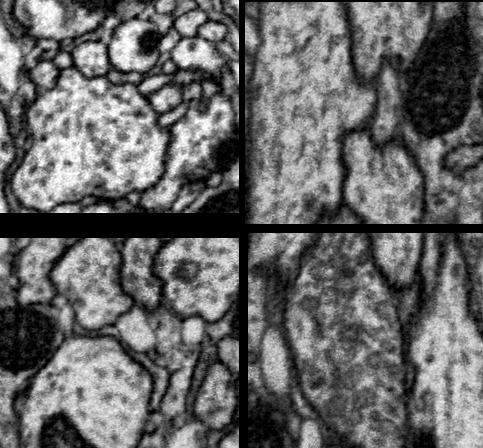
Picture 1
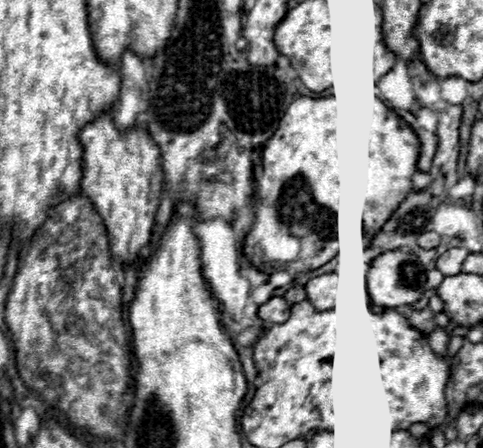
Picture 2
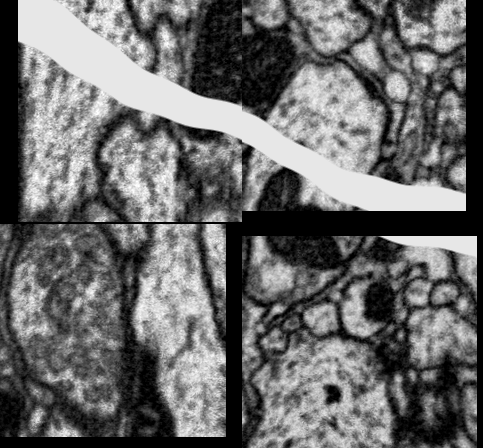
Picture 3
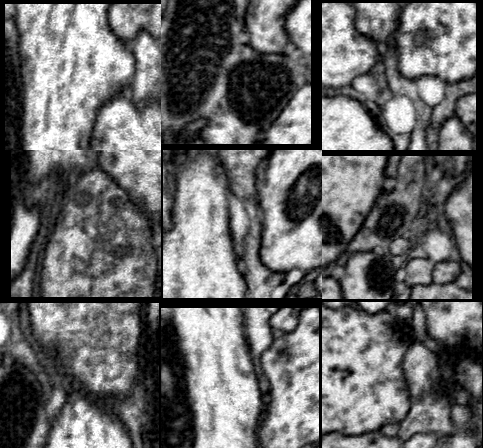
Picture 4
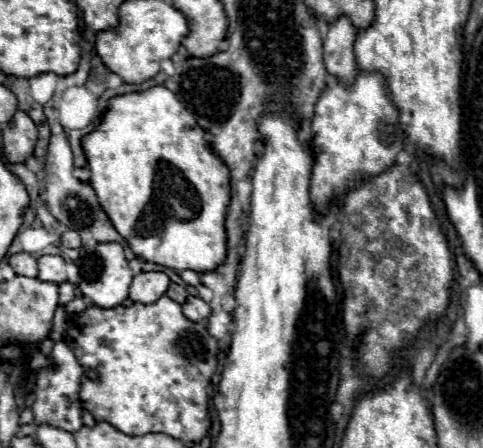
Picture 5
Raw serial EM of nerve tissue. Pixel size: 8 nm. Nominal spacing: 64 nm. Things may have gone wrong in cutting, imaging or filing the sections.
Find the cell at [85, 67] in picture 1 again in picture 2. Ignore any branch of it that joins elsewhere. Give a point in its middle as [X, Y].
[325, 291]

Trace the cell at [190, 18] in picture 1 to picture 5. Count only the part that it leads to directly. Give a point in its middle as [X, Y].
[51, 268]

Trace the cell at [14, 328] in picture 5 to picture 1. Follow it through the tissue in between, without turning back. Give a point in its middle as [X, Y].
[192, 55]

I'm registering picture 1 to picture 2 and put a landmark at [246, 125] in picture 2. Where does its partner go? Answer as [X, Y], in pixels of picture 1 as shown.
[12, 362]

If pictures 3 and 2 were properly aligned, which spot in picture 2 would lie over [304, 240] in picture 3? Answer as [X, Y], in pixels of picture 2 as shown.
[310, 212]

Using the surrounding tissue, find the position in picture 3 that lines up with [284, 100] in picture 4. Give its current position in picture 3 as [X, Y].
[286, 75]

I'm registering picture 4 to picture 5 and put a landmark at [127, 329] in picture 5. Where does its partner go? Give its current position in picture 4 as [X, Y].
[354, 332]

